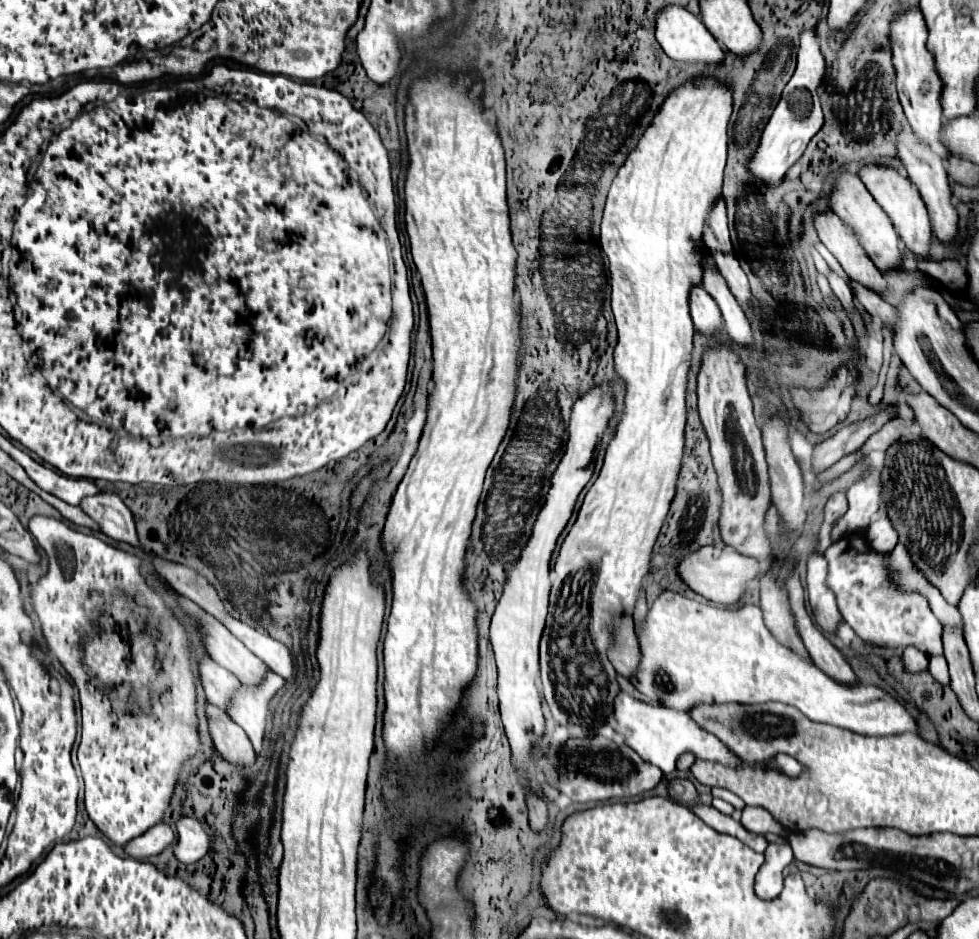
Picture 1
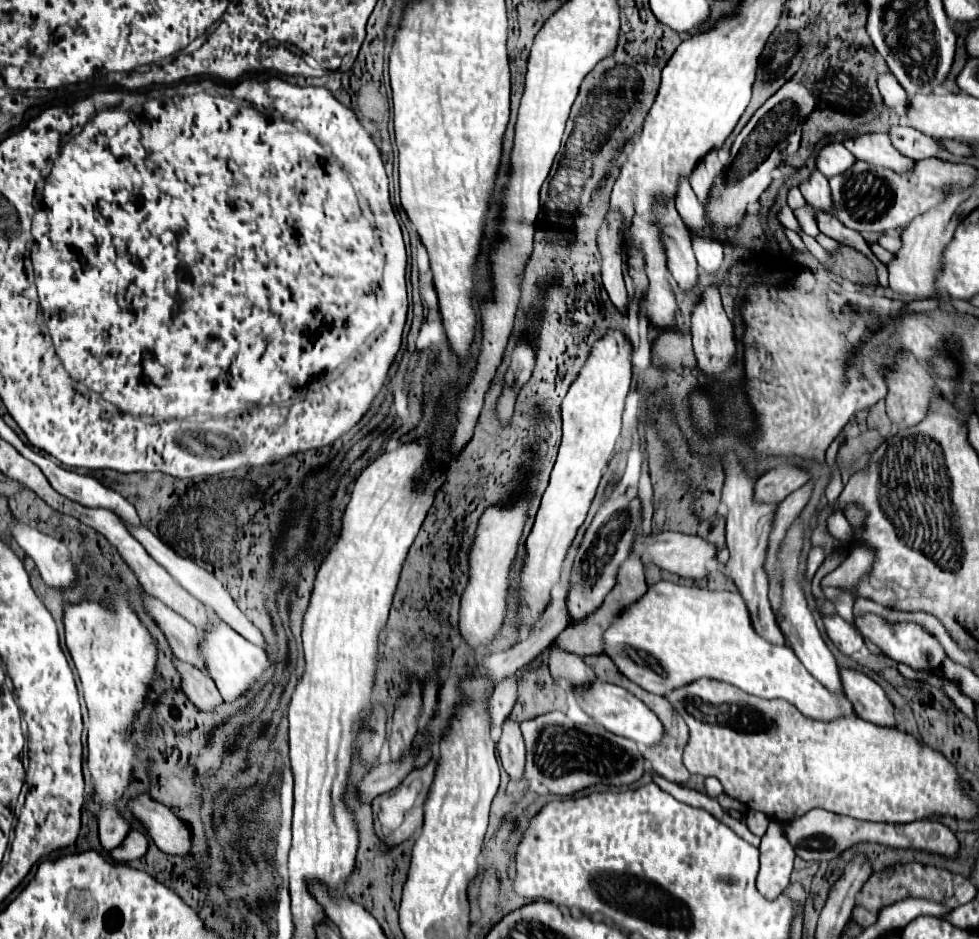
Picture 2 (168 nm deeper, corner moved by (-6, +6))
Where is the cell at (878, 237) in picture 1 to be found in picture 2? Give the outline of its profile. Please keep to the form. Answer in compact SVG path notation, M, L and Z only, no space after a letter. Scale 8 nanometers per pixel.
M827 143L817 153L817 167L823 171L825 177L847 171L851 163L853 163L853 155L841 143Z

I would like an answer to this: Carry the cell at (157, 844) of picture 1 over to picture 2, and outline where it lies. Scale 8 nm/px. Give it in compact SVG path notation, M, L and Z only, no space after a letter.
M131 829L125 841L117 849L109 851L109 857L117 863L129 863L133 859L143 857L145 851L147 851L147 835L141 829Z

